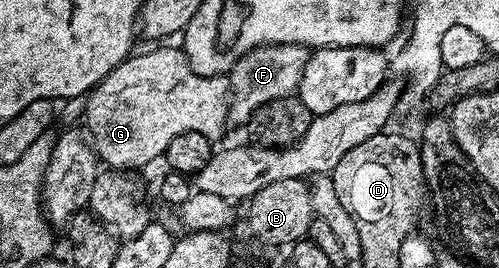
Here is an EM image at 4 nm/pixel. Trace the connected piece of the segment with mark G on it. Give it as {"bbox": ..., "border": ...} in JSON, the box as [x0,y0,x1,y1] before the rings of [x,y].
{"bbox":[84,46,230,169],"border":[[[152,46],[149,52],[137,51],[123,60],[101,84],[97,84],[87,93],[84,104],[84,124],[88,127],[87,135],[94,145],[94,151],[109,169],[140,168],[151,160],[163,157],[170,138],[178,134],[197,132],[206,134],[216,142],[224,132],[224,123],[230,120],[230,80],[227,75],[199,76],[179,47]]]}

